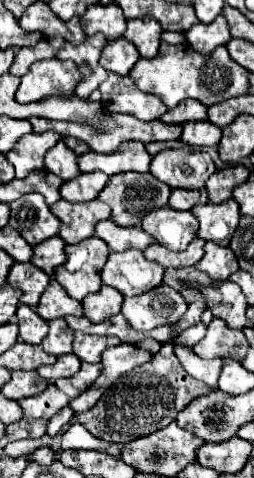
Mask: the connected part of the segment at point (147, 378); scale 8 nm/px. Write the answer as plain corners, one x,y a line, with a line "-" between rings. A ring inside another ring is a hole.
148,338
136,345
153,354
151,362
115,380
91,410
75,414
69,424
83,424
95,438
125,446
135,438
165,428
175,420
177,412
183,410
193,398
211,392
205,384
191,380
191,376
183,372
183,366
179,364
179,360
175,360
175,354
171,352
171,340
161,346
156,340

